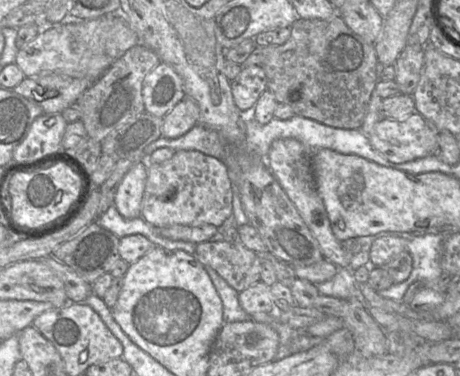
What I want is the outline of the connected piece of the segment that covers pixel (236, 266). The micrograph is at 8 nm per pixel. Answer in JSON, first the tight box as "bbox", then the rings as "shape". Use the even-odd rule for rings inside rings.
{"bbox":[194,239,260,292],"shape":[[[238,239],[198,243],[194,256],[204,266],[212,267],[238,292],[260,281],[259,255]]]}

